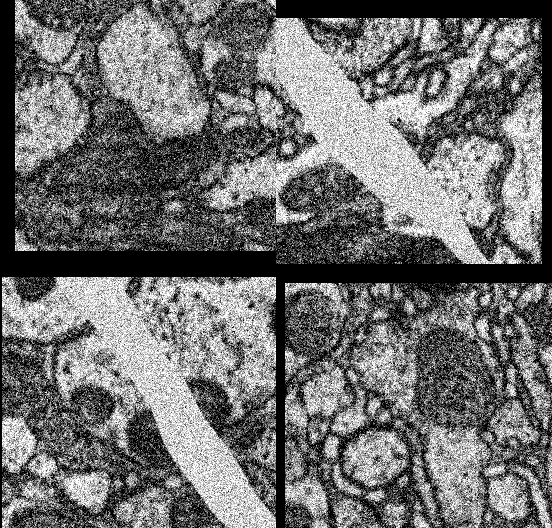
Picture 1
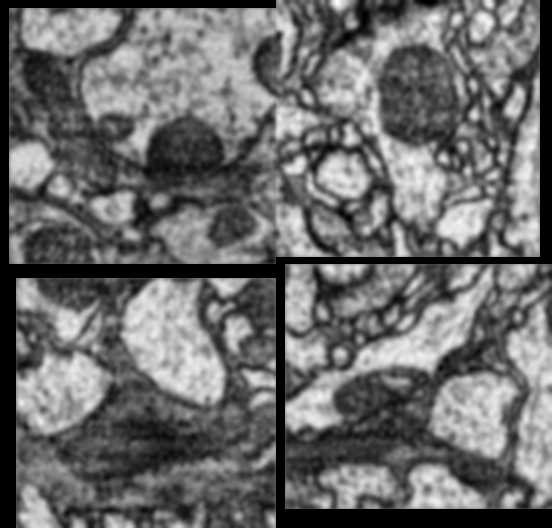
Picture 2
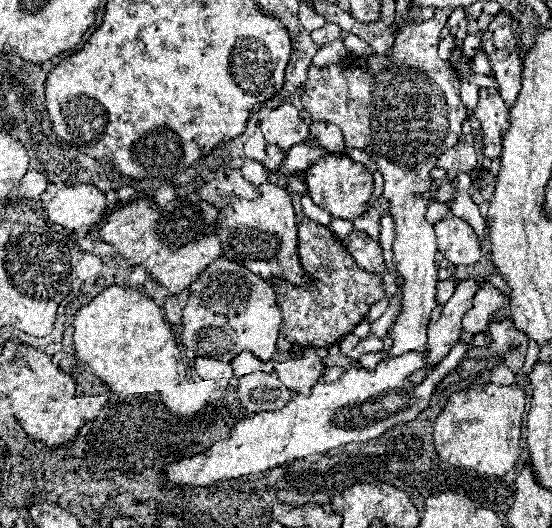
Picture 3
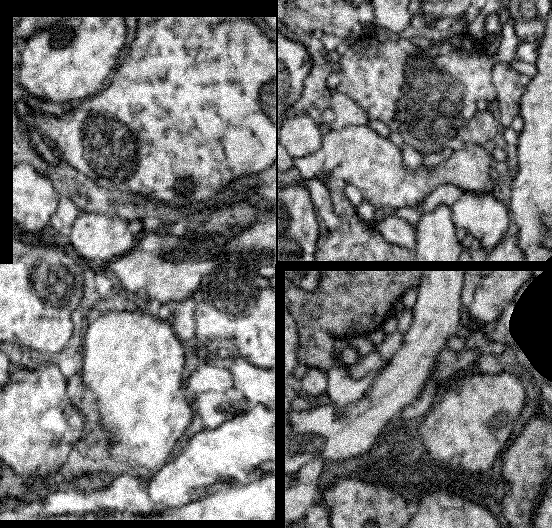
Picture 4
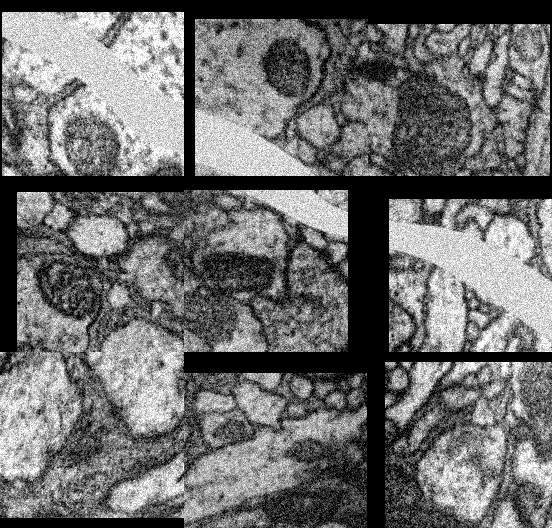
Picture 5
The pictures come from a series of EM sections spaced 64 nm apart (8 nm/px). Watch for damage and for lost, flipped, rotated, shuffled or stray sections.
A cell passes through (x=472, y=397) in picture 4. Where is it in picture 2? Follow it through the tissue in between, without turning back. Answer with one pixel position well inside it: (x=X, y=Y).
(x=471, y=412)

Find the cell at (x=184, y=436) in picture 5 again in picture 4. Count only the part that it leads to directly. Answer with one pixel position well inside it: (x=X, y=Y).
(x=134, y=362)

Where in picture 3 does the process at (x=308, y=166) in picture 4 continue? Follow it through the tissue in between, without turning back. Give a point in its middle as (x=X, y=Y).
(x=331, y=138)

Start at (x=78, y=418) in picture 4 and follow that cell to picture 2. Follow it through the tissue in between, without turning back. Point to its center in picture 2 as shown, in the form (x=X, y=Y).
(x=56, y=392)

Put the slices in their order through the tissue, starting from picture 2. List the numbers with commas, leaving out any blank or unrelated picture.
2, 1, 3, 5, 4

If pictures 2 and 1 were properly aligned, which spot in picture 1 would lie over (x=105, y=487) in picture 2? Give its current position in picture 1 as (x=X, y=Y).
(x=82, y=213)

